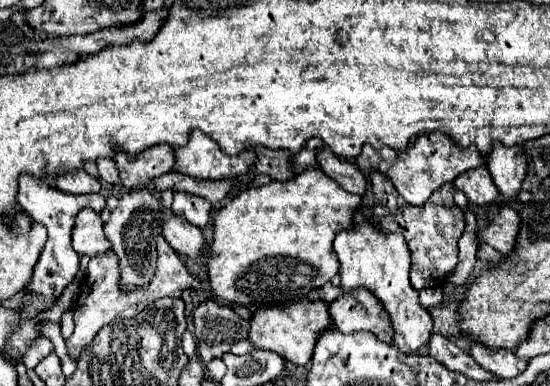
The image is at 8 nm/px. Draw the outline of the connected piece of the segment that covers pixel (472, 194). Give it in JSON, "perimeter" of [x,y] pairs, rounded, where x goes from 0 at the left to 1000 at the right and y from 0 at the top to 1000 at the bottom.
{"perimeter":[[[869,430],[869,435],[858,435],[855,446],[844,446],[825,466],[825,482],[840,492],[858,528],[869,528],[869,534],[895,528],[905,513],[905,492],[884,430]]]}

